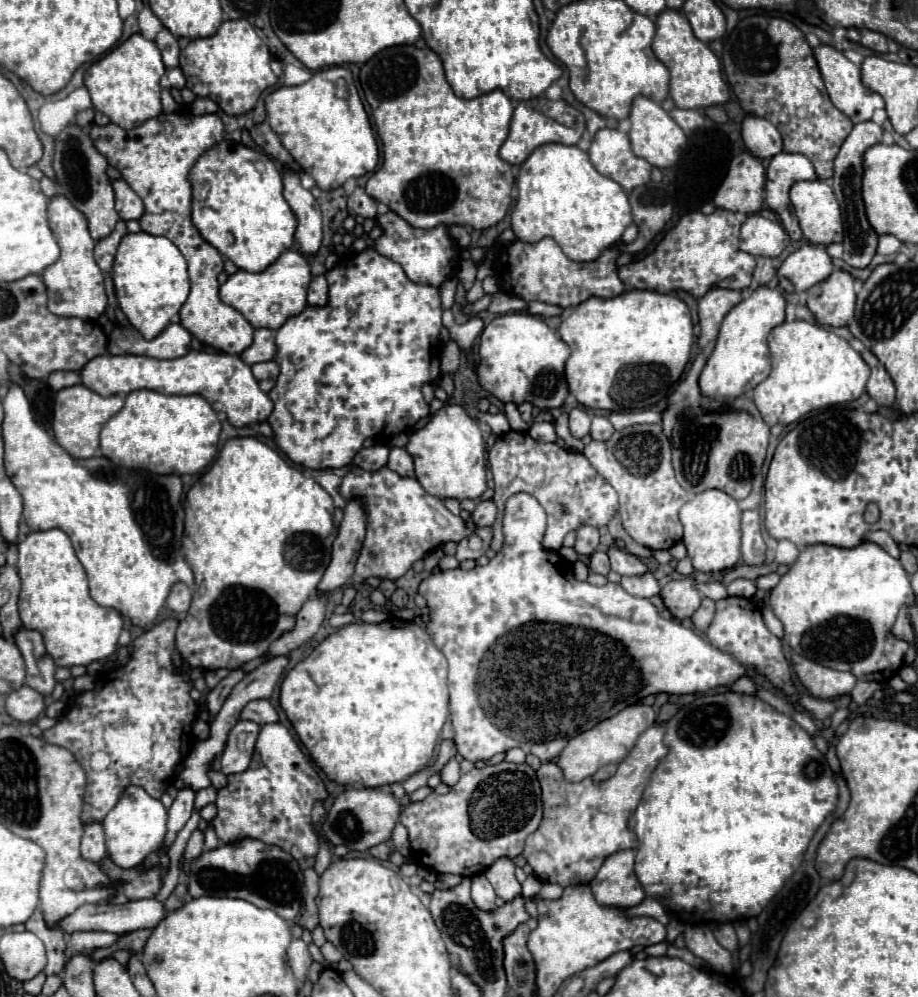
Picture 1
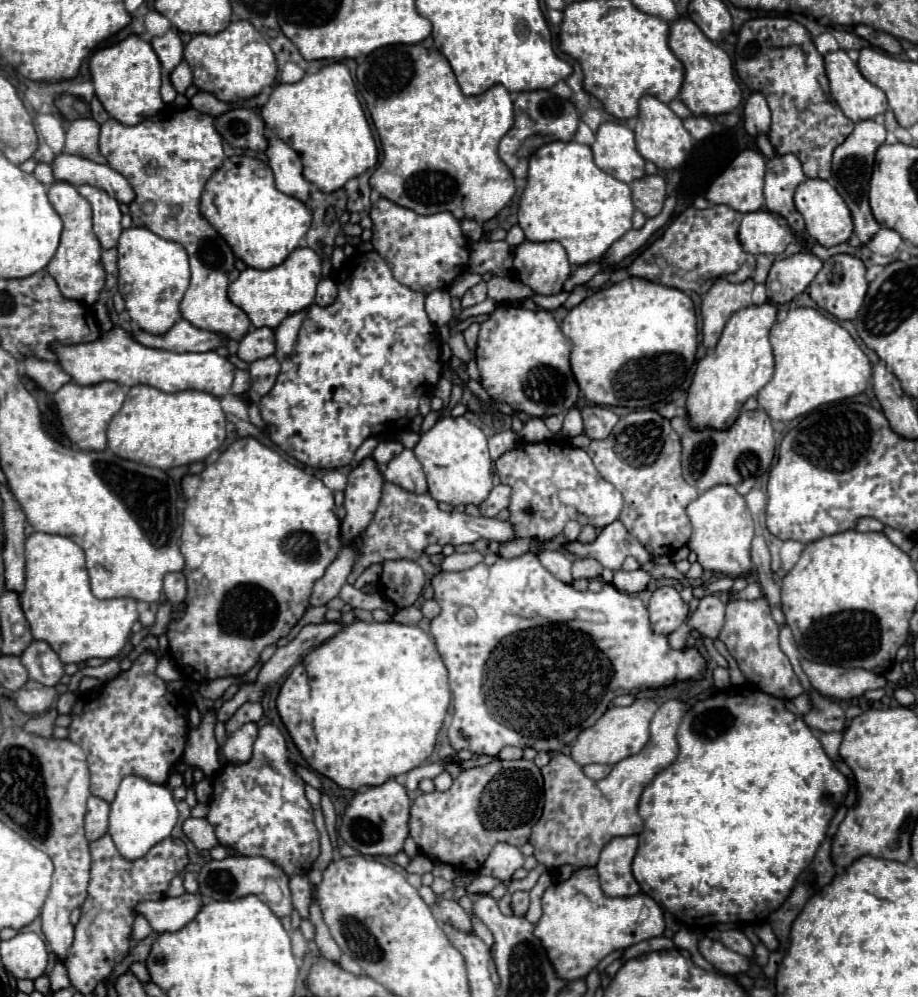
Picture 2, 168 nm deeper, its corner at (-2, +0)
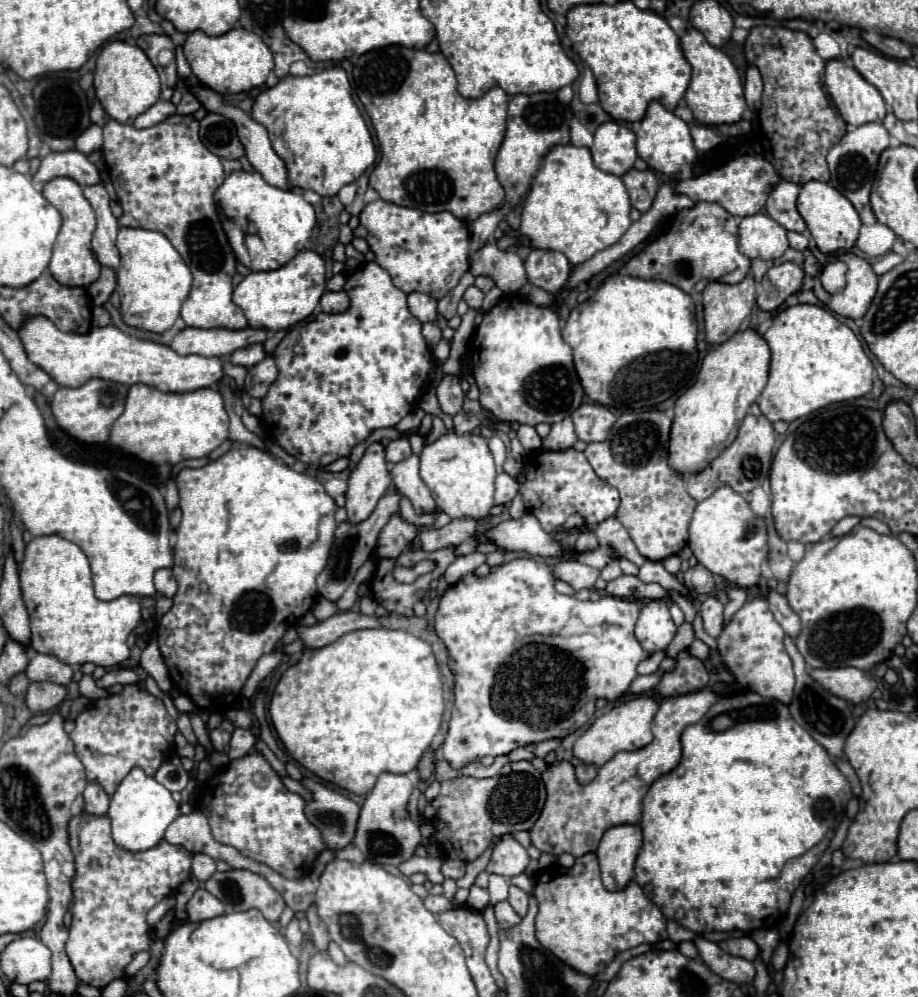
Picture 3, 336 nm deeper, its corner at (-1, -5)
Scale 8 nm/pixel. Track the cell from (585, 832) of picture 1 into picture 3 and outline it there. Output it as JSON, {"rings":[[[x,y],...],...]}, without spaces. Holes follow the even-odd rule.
{"rings":[[[700,690],[684,696],[666,698],[660,702],[660,708],[652,720],[652,734],[654,740],[634,752],[618,752],[610,762],[606,762],[598,776],[590,784],[576,782],[574,764],[570,762],[554,762],[544,772],[544,784],[546,784],[546,806],[536,820],[536,824],[530,830],[532,844],[542,854],[572,854],[574,858],[580,858],[588,852],[596,852],[600,838],[604,836],[604,830],[612,826],[622,824],[638,824],[642,816],[642,798],[648,792],[650,784],[674,770],[680,762],[682,750],[680,750],[680,734],[686,726],[698,722],[708,708],[714,704],[716,694],[710,690]]]}

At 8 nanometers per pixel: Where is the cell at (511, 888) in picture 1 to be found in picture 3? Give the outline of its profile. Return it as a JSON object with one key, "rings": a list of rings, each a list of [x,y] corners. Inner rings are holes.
{"rings":[[[502,836],[502,840],[494,846],[486,872],[498,874],[504,878],[512,878],[516,874],[522,874],[528,862],[530,862],[528,852],[518,842],[512,836]]]}

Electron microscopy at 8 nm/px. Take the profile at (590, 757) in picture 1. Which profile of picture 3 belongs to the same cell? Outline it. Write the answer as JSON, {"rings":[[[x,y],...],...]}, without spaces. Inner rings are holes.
{"rings":[[[640,696],[634,700],[628,700],[620,706],[614,706],[610,712],[602,714],[594,720],[594,724],[576,740],[574,744],[574,756],[586,764],[604,766],[608,760],[612,760],[618,752],[632,752],[648,746],[652,742],[650,724],[658,710],[658,700],[650,696]]]}

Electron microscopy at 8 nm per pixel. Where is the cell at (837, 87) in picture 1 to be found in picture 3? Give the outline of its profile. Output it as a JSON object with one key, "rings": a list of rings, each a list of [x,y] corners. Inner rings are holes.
{"rings":[[[830,60],[826,62],[826,76],[824,76],[824,84],[826,84],[826,93],[830,100],[836,104],[840,116],[844,118],[846,124],[850,126],[862,126],[868,122],[882,122],[886,116],[886,104],[882,94],[870,84],[866,82],[856,68],[848,66],[842,60]]]}

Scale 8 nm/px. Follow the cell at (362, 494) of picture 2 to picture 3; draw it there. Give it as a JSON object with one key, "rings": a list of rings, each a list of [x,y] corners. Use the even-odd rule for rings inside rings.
{"rings":[[[374,442],[348,478],[348,522],[364,522],[364,518],[368,518],[368,514],[372,514],[372,510],[376,508],[376,502],[386,494],[390,484],[392,480],[386,468],[384,446]]]}

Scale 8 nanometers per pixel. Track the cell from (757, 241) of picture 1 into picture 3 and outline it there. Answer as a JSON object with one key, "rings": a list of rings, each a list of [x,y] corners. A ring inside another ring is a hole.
{"rings":[[[758,212],[742,218],[738,248],[748,258],[774,260],[780,258],[788,250],[786,230],[776,220],[768,218],[768,214]]]}

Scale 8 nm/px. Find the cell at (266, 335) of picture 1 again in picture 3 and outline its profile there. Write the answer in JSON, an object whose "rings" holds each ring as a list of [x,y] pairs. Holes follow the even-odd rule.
{"rings":[[[250,344],[246,348],[240,348],[236,350],[232,356],[230,356],[230,362],[232,364],[238,364],[238,366],[244,366],[244,368],[252,368],[256,362],[264,360],[266,358],[266,350],[264,350],[264,344]]]}

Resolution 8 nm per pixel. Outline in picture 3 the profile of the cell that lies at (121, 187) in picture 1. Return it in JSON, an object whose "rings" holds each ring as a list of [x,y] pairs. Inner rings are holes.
{"rings":[[[66,150],[66,152],[50,152],[42,158],[42,164],[32,178],[34,182],[50,182],[52,178],[72,178],[80,186],[92,186],[102,184],[98,168],[78,150]]]}

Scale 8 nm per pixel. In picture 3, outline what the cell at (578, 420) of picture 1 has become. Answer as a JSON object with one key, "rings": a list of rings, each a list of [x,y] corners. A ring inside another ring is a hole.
{"rings":[[[568,416],[564,418],[564,422],[552,424],[550,434],[542,442],[542,448],[544,450],[566,450],[566,448],[572,448],[576,440],[578,438],[574,432],[574,424],[572,424],[572,418]]]}

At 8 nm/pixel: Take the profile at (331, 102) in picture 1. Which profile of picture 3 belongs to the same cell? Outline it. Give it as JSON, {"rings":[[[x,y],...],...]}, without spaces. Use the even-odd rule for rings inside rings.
{"rings":[[[334,66],[312,76],[284,76],[274,88],[264,90],[252,108],[252,118],[268,128],[274,150],[288,166],[288,182],[292,188],[314,190],[320,196],[336,196],[338,190],[358,180],[376,160],[376,148],[368,126],[352,100],[350,82],[344,68]]]}

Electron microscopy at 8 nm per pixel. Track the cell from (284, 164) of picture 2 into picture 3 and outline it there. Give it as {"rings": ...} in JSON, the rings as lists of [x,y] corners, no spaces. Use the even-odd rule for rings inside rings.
{"rings":[[[192,86],[192,92],[194,92],[196,96],[200,96],[200,102],[202,102],[202,106],[204,106],[208,112],[224,114],[224,116],[228,116],[228,118],[236,124],[238,136],[240,136],[240,140],[242,140],[242,144],[244,144],[244,148],[246,148],[246,158],[248,158],[250,164],[264,176],[264,180],[266,180],[268,184],[272,184],[272,186],[280,186],[282,190],[290,190],[286,162],[274,152],[274,148],[272,148],[272,144],[270,144],[270,138],[268,138],[268,130],[266,130],[262,124],[254,122],[254,120],[252,120],[246,112],[242,112],[240,108],[236,108],[236,106],[232,106],[232,104],[224,104],[222,98],[220,98],[216,92],[212,92],[212,90],[204,88],[204,86]]]}

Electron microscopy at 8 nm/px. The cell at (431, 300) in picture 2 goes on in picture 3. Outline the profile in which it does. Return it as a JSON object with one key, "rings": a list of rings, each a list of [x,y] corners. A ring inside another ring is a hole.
{"rings":[[[412,292],[408,294],[408,308],[420,322],[434,322],[438,318],[438,300],[430,294]]]}

